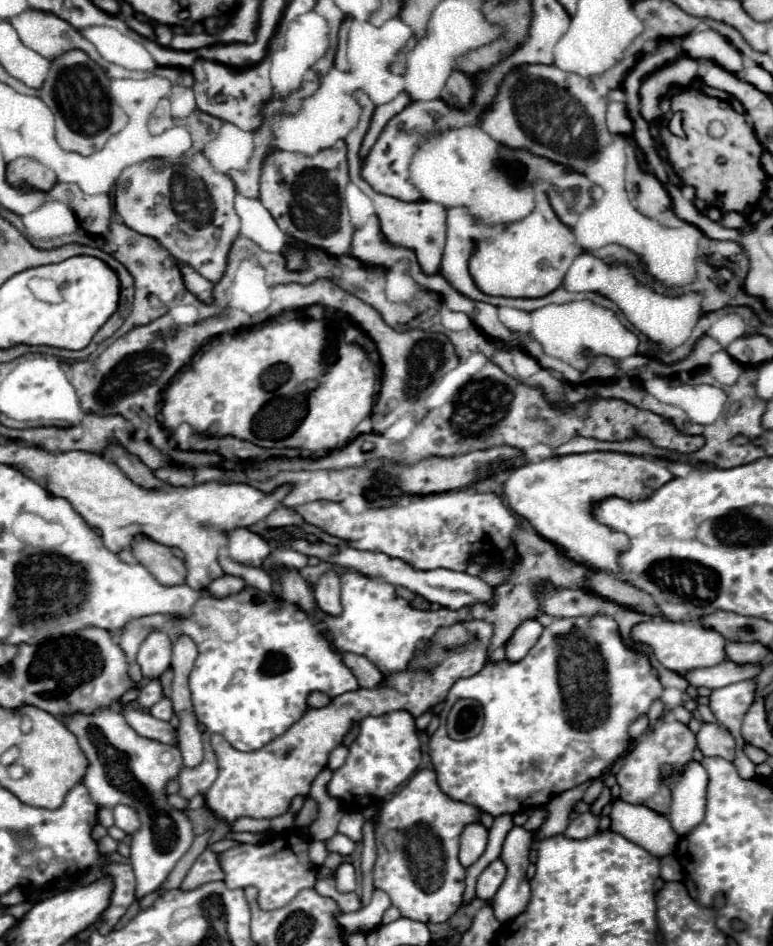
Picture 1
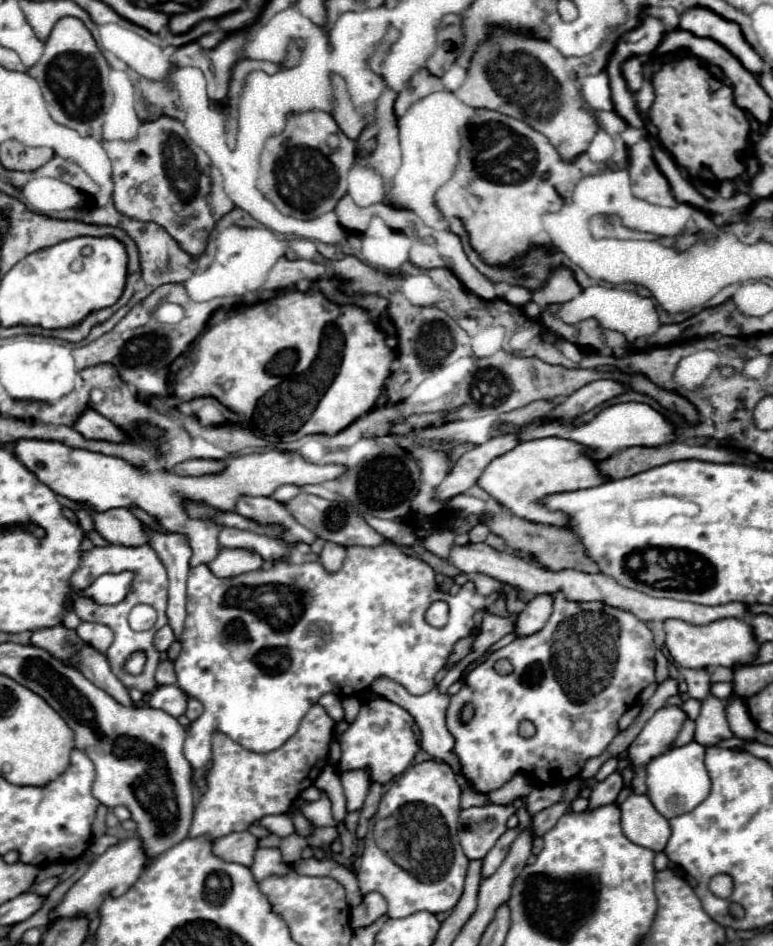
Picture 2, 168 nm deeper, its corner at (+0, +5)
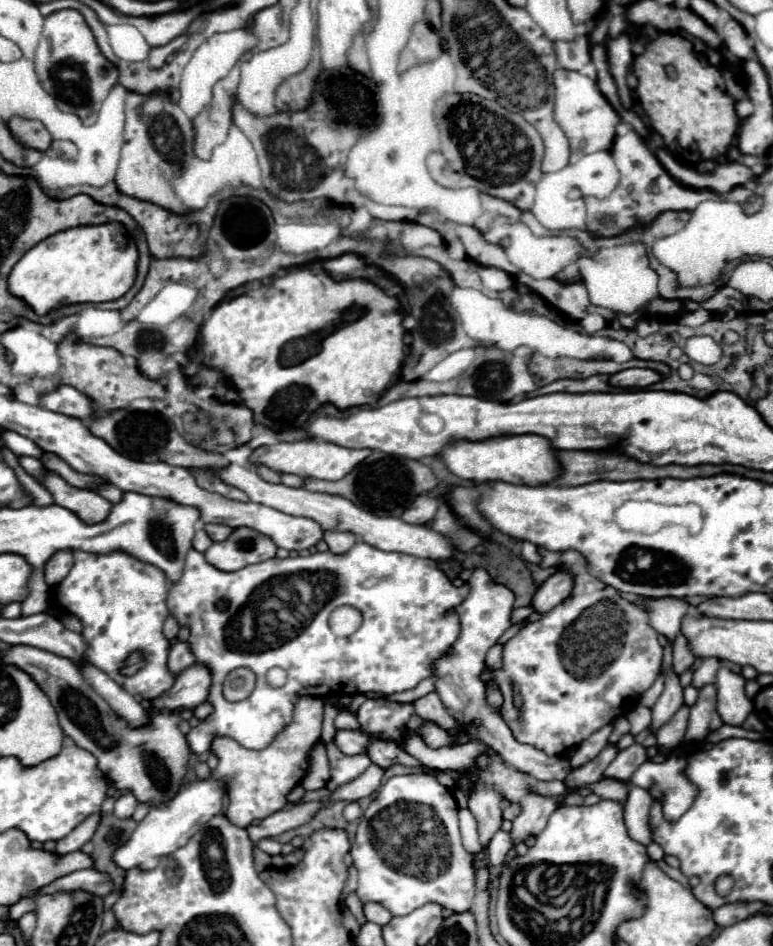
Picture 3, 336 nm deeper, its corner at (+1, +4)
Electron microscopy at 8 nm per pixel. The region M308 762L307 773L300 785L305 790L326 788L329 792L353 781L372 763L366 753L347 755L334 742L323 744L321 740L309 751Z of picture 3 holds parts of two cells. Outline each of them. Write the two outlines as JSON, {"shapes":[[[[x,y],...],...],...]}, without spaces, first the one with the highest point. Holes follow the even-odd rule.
{"shapes":[[[[317,741],[308,757],[309,767],[305,777],[303,777],[300,785],[305,790],[318,790],[325,788],[325,785],[330,777],[329,761],[326,755],[326,744]]],[[[334,742],[326,744],[326,755],[329,761],[330,777],[325,788],[329,792],[333,792],[341,784],[353,781],[372,763],[366,753],[347,755],[342,753]]]]}

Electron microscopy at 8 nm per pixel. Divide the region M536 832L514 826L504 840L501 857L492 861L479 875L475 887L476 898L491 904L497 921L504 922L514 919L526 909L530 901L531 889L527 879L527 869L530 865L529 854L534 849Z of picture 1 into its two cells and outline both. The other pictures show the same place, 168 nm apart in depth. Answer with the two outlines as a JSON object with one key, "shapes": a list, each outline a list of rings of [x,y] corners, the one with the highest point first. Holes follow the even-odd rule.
{"shapes":[[[[514,826],[508,833],[508,836],[506,836],[506,840],[504,840],[500,859],[506,864],[507,874],[490,903],[494,916],[496,916],[497,921],[501,924],[518,917],[526,909],[526,905],[530,901],[531,889],[527,879],[527,869],[531,863],[529,854],[534,849],[535,842],[537,842],[535,834],[536,832],[527,831],[521,826]]],[[[502,859],[492,861],[478,877],[475,887],[476,898],[491,903],[494,895],[497,894],[498,888],[506,878],[506,874],[506,864],[502,862]]]]}

